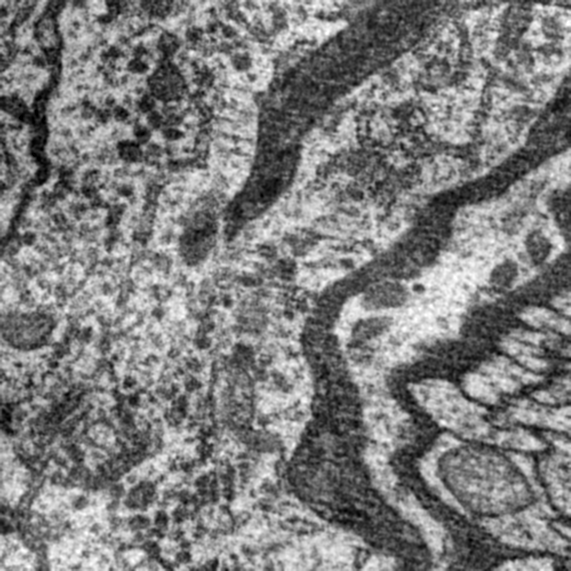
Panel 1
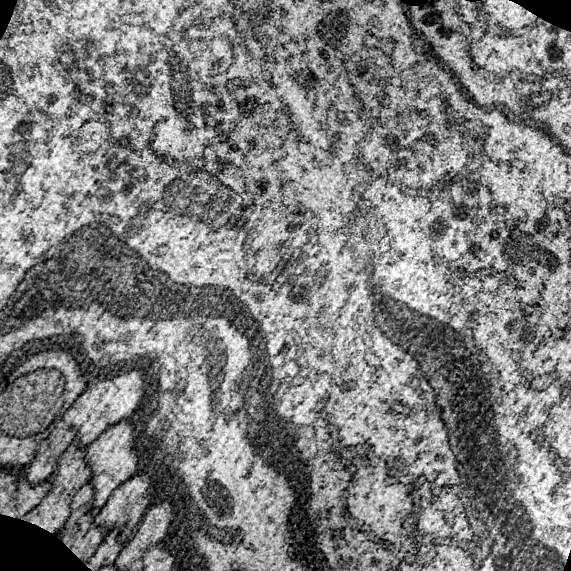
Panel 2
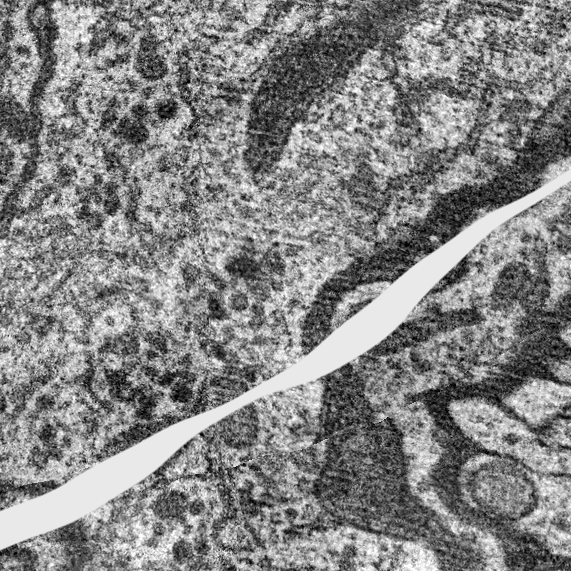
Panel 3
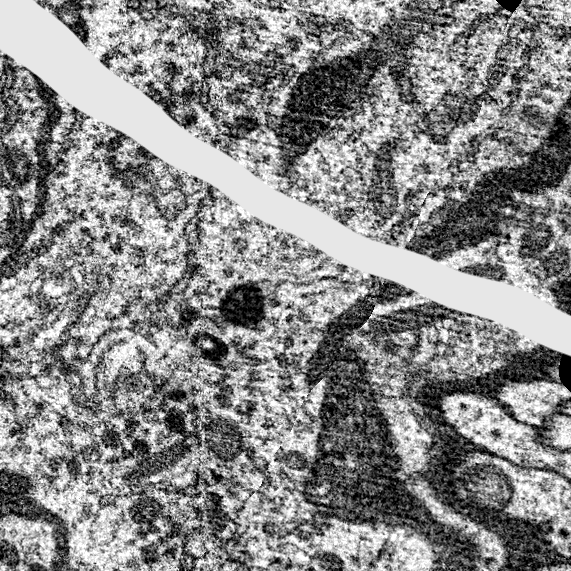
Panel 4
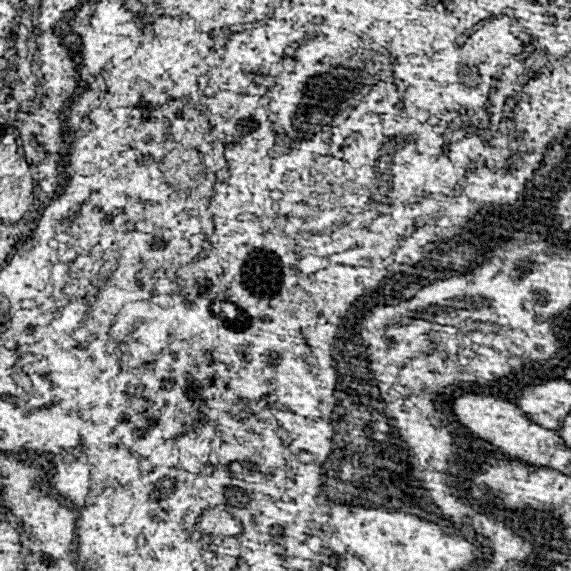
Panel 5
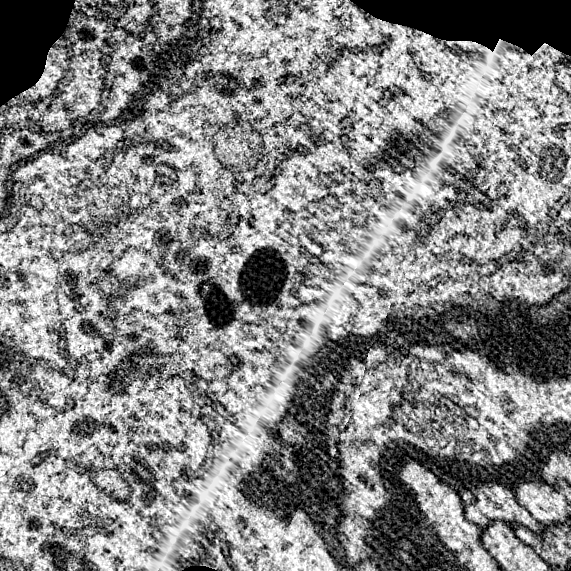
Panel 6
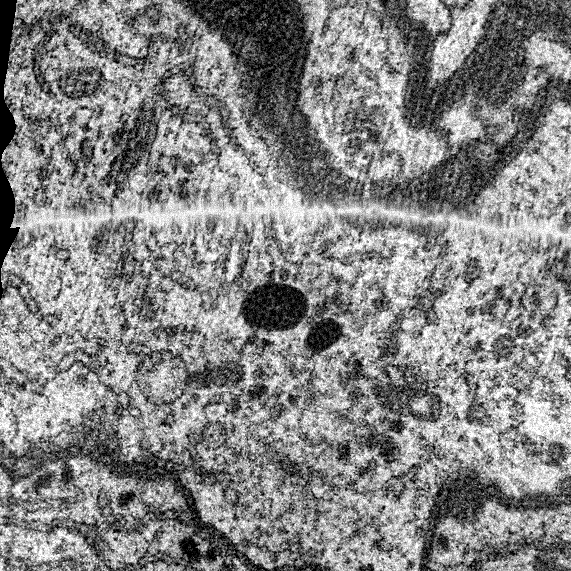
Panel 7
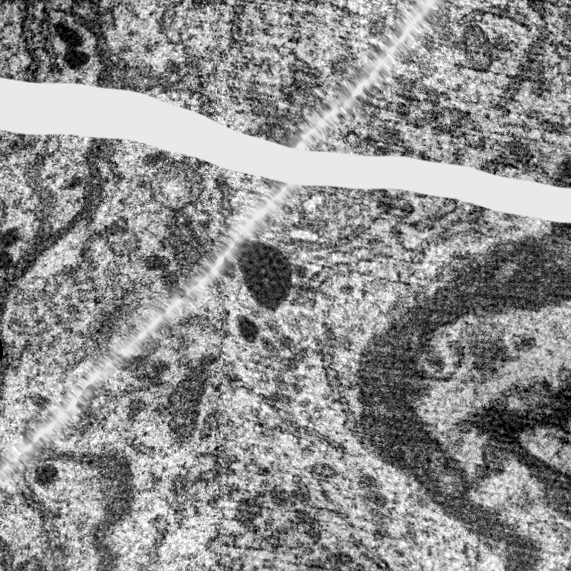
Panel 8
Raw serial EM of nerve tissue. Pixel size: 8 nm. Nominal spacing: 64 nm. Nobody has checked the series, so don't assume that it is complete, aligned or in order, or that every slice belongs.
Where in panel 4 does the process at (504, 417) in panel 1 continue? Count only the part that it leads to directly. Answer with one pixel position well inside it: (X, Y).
(568, 434)

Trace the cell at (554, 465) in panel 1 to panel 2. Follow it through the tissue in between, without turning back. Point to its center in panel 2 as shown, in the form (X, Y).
(7, 492)

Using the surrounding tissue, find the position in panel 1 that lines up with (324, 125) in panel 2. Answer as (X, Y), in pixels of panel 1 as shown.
(122, 307)

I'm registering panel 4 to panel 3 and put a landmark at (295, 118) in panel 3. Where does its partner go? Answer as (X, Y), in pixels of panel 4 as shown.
(315, 133)

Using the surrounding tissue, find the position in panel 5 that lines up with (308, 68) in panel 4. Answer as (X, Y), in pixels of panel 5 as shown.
(307, 68)

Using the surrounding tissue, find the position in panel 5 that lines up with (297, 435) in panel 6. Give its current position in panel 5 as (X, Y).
(362, 412)

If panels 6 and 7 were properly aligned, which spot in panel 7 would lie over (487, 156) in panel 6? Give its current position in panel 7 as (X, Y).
(101, 147)

